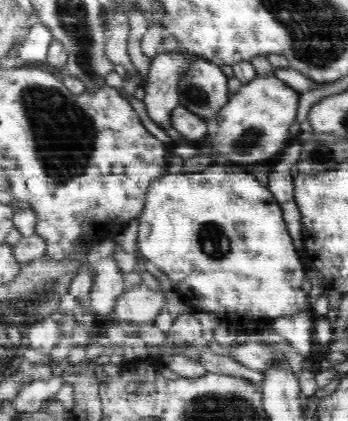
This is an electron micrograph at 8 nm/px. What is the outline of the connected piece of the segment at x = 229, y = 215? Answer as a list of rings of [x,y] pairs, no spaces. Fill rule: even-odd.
[[[228,164],[210,166],[200,172],[182,172],[179,174],[166,174],[154,179],[148,186],[147,199],[144,209],[139,217],[139,231],[137,237],[138,251],[149,259],[156,267],[165,273],[171,283],[172,291],[180,295],[184,301],[188,301],[194,312],[203,314],[204,312],[216,313],[218,318],[226,316],[240,315],[249,318],[269,318],[294,315],[299,311],[312,308],[308,303],[309,295],[302,290],[302,283],[307,276],[306,269],[300,261],[299,252],[294,247],[293,239],[288,232],[286,222],[283,218],[283,210],[279,205],[278,198],[270,189],[264,187],[253,175],[248,175],[248,171],[228,171]]]

